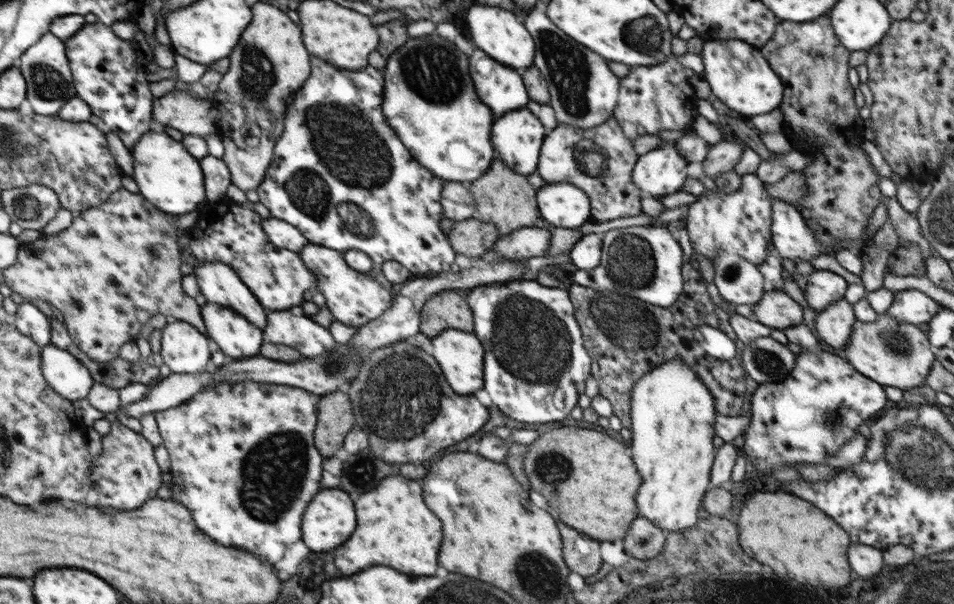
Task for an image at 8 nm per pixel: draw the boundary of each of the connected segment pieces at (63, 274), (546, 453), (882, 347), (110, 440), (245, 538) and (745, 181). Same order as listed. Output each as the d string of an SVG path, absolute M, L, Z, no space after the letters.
M118 190L104 205L74 213L72 224L55 235L42 234L34 242L18 249L16 263L3 271L5 283L24 300L40 299L53 304L62 318L74 344L96 362L110 362L126 341L134 341L143 325L156 314L193 324L206 331L201 307L182 292L180 252L176 244L176 228L188 231L198 222L199 213L175 216L160 210L140 193Z
M559 427L550 432L544 432L544 434L538 435L538 439L533 440L528 445L528 451L526 451L526 456L524 457L524 470L526 470L526 474L530 476L530 482L532 482L532 488L534 490L538 490L546 500L548 500L548 504L550 504L550 508L554 508L556 510L556 514L558 514L558 518L564 522L564 524L568 524L568 526L572 526L574 530L578 530L578 532L584 532L586 536L590 536L590 538L596 538L596 540L607 540L612 543L616 538L624 538L624 534L626 534L626 530L628 530L628 526L630 526L630 522L636 518L636 504L634 504L634 496L636 496L636 492L638 492L638 488L640 488L640 476L638 476L638 472L636 472L636 468L634 468L634 462L632 462L632 458L626 454L626 448L624 448L622 443L618 440L610 437L606 433L598 432L593 429L582 428L582 427Z
M886 311L878 313L874 322L864 322L856 319L850 341L840 353L860 374L874 379L882 386L894 386L906 390L922 386L935 361L935 355L930 350L929 338L919 325L896 321L886 315Z
M120 421L111 423L110 432L102 438L102 454L98 458L94 458L93 485L98 485L98 489L100 489L100 503L97 506L119 511L132 511L141 508L146 501L158 494L158 488L162 486L162 474L154 460L154 448L144 440L144 436L138 438L136 432L126 428Z
M244 380L244 382L218 382L212 386L206 386L202 392L198 392L186 403L180 404L176 409L162 410L155 413L155 419L159 428L163 442L161 443L170 454L170 474L173 500L184 503L193 514L193 518L214 542L222 542L222 546L234 546L240 550L248 550L250 554L262 558L262 562L278 562L286 554L286 548L296 544L300 540L300 524L302 524L302 512L306 510L310 496L314 496L320 490L320 476L322 476L322 463L324 458L315 447L313 434L318 422L318 404L321 397L316 393L286 385L275 385L268 382L254 382L254 380Z
M755 174L741 176L741 189L732 194L710 190L691 204L684 213L685 227L694 252L713 260L722 247L732 248L745 260L759 266L768 255L766 247L771 240L773 200L764 191L764 182Z

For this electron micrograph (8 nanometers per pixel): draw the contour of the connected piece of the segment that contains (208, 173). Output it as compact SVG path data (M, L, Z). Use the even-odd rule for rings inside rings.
M206 156L200 160L201 167L205 170L206 191L211 203L220 202L225 199L228 188L232 184L231 172L223 160Z

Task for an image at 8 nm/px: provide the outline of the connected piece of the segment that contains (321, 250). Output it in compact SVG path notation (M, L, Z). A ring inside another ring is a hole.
M306 243L299 254L308 271L314 274L318 282L317 291L324 295L325 305L336 321L352 328L361 327L384 314L384 310L392 306L393 298L390 288L382 285L372 274L364 274L349 268L340 251Z

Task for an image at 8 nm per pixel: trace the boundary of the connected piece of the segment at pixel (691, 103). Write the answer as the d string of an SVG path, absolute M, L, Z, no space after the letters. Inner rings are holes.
M672 54L656 66L636 65L630 68L630 72L620 80L613 116L620 123L623 134L633 143L640 136L657 135L657 132L664 130L691 129L697 116L697 101L698 97L689 83L684 67L677 56Z

